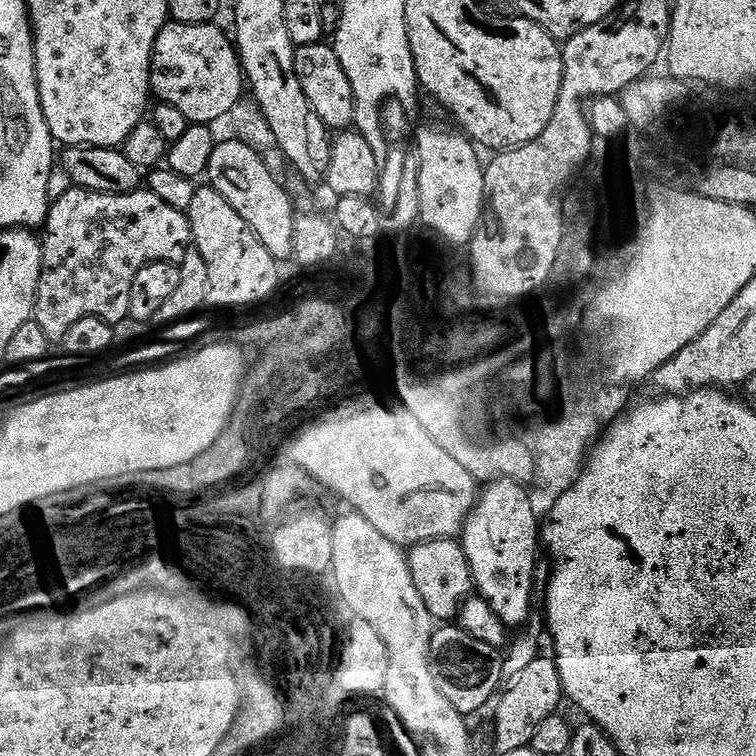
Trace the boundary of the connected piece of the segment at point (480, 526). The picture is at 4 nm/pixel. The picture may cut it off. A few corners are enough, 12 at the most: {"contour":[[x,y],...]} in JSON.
{"contour":[[494,480],[464,524],[475,591],[509,629],[534,616],[542,532]]}

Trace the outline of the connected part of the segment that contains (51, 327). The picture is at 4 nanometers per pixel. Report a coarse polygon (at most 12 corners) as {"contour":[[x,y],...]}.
{"contour":[[153,192],[51,201],[34,319],[120,326],[142,266],[193,247]]}

